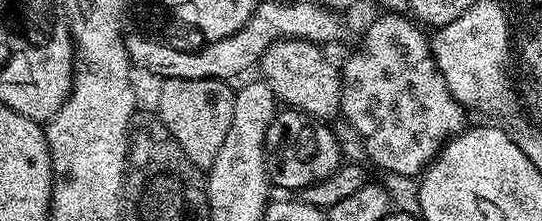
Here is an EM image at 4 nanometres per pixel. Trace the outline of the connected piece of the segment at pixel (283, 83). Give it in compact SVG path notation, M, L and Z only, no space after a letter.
M280 38L263 51L257 65L275 91L276 97L283 100L288 109L306 112L316 120L330 121L330 116L338 117L343 102L343 78L338 63L334 64L323 53L324 49L310 40L288 40Z

